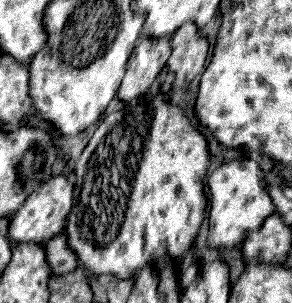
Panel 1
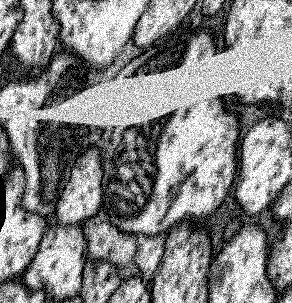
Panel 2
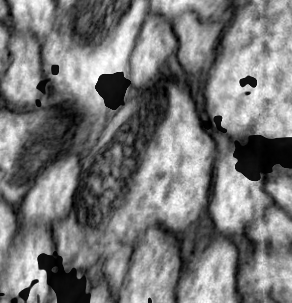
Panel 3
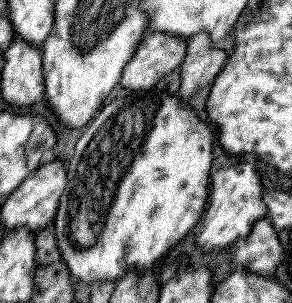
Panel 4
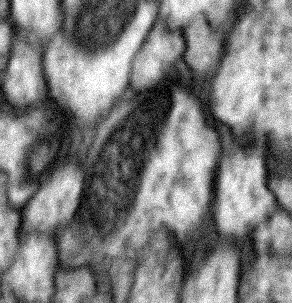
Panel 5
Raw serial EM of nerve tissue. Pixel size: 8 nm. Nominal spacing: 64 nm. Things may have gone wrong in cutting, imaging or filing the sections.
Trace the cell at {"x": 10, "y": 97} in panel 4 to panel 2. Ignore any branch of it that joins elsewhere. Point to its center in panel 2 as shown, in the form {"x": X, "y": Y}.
{"x": 39, "y": 33}

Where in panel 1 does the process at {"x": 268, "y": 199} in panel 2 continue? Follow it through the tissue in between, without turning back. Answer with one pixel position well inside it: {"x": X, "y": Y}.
{"x": 241, "y": 206}

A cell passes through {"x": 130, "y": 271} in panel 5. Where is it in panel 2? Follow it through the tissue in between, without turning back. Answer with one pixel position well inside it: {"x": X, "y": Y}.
{"x": 151, "y": 248}

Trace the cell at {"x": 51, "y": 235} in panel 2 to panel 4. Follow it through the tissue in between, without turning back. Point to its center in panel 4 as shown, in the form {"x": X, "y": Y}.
{"x": 11, "y": 281}

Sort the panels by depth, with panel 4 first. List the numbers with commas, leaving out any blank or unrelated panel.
4, 1, 5, 3, 2

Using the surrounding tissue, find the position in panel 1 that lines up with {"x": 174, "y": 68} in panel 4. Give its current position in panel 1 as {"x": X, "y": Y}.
{"x": 164, "y": 73}

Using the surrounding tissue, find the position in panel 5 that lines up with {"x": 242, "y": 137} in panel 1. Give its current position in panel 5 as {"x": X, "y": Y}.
{"x": 252, "y": 134}

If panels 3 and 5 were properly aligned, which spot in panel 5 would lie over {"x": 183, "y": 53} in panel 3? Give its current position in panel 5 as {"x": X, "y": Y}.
{"x": 190, "y": 53}

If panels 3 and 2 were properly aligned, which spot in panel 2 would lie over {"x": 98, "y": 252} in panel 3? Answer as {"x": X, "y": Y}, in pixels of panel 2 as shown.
{"x": 131, "y": 251}

